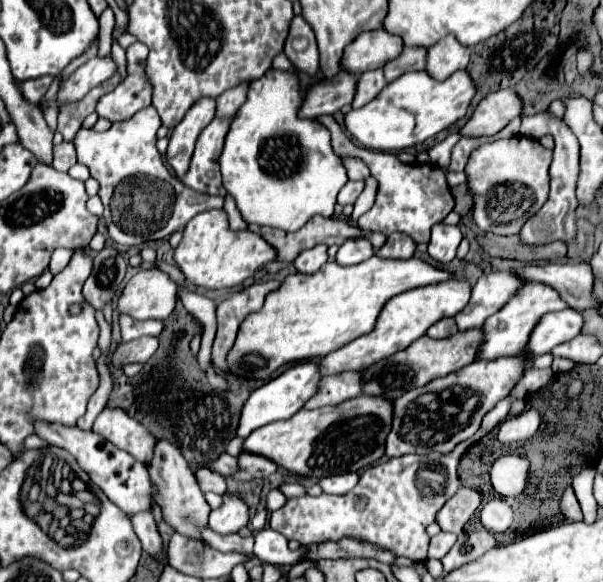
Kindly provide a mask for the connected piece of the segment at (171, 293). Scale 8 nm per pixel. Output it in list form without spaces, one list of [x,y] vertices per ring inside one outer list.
[[[159,267],[139,269],[119,297],[119,311],[131,317],[167,319],[177,303],[177,283]]]

